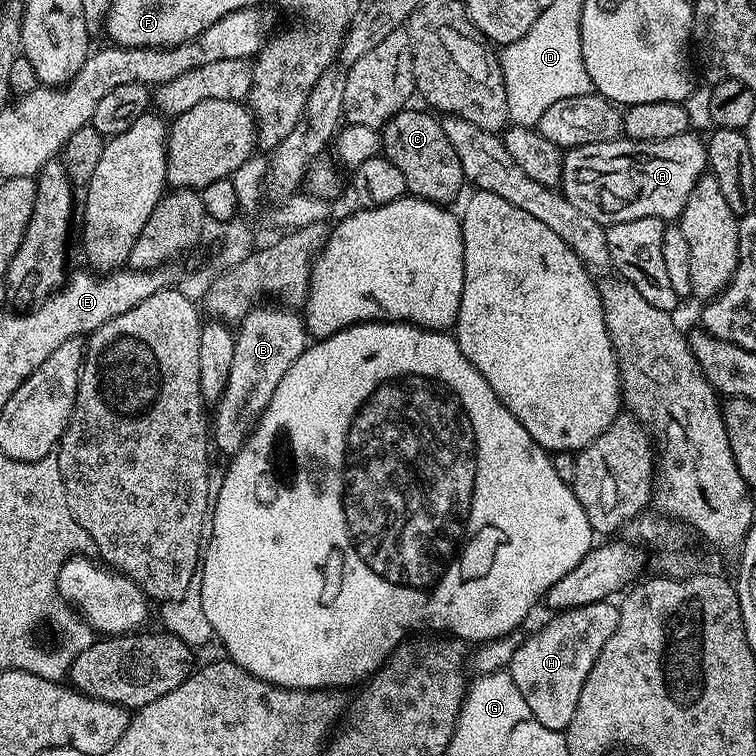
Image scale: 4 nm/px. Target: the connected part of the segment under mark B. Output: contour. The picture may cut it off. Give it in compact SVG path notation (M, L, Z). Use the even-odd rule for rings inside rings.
M257 306L251 308L246 314L246 318L240 321L235 329L234 335L234 363L230 366L230 382L226 382L226 390L220 395L219 400L215 401L216 416L210 420L210 440L220 452L225 452L228 458L231 458L244 447L248 440L248 435L256 427L257 419L266 410L270 398L274 398L274 390L278 390L278 382L294 366L294 362L301 356L305 348L310 344L310 333L304 327L304 317L299 311L289 310L284 306L275 306L276 308L264 308Z

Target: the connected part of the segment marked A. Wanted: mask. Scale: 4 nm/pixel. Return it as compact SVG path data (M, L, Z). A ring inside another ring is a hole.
M695 131L654 142L617 138L570 148L564 152L562 191L570 203L599 224L634 222L634 218L675 221L690 198L690 190L705 175L708 149Z

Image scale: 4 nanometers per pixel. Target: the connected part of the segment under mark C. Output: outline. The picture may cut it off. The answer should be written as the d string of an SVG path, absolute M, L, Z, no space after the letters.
M409 106L386 121L382 129L382 155L398 166L411 195L448 206L466 188L462 162L458 162L458 154L454 154L454 146L450 146L450 138L446 138L440 120L431 111L423 111Z

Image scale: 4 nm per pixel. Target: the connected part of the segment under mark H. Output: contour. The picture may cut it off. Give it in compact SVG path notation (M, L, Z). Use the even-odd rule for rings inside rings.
M599 600L590 606L557 612L551 618L553 620L542 625L529 640L519 641L507 671L512 673L514 686L518 686L522 698L526 698L530 714L534 714L542 726L564 732L570 726L570 718L574 718L578 696L598 654L602 654L602 646L606 646L614 630L618 630L620 609L615 603Z

